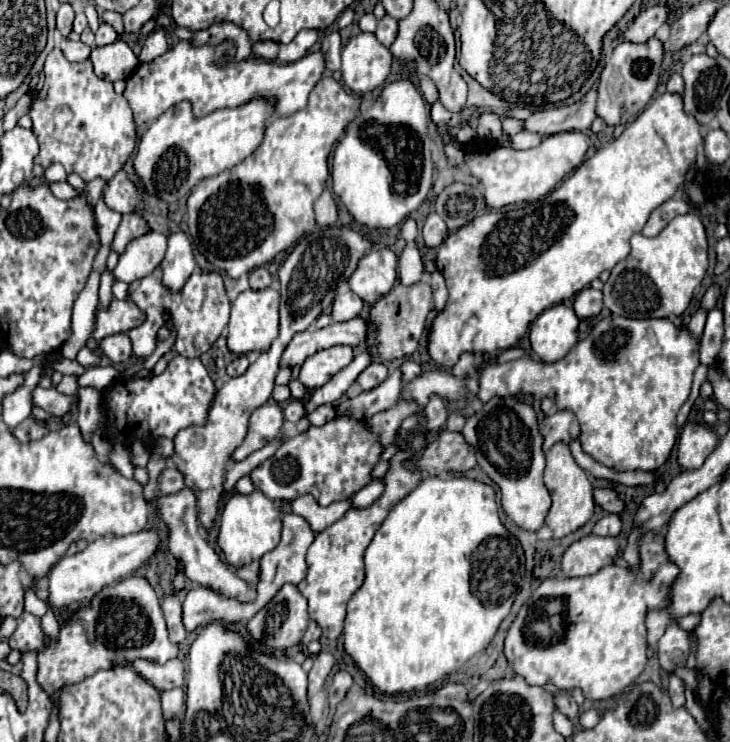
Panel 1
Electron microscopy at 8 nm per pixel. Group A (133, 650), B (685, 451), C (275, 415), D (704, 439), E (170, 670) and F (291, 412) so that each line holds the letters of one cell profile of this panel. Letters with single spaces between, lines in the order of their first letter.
A
B D
C
E
F

